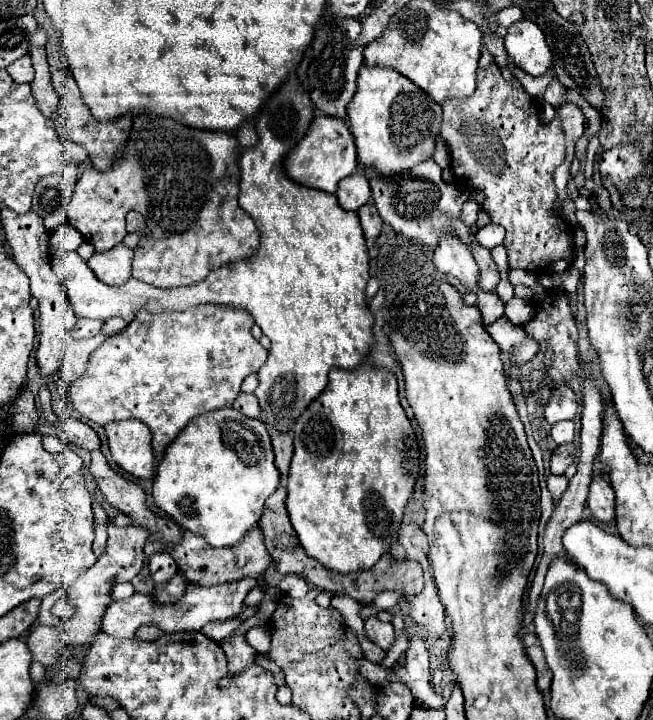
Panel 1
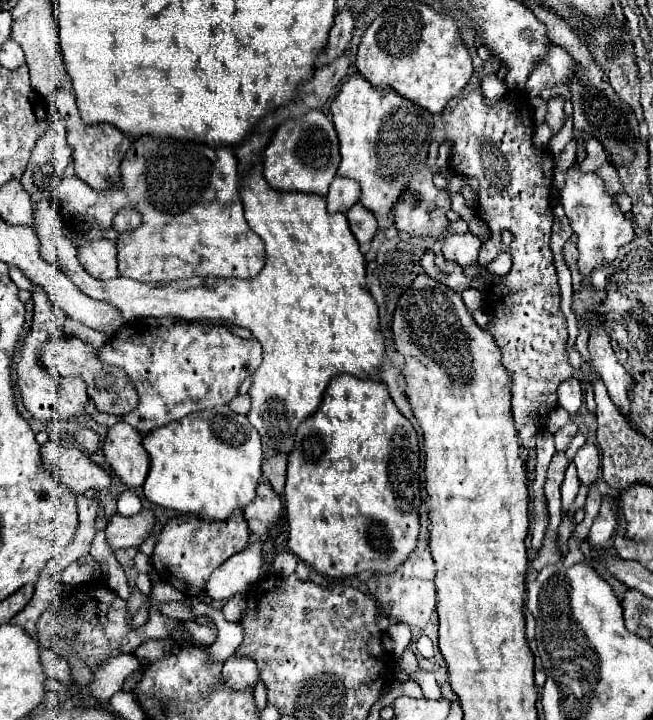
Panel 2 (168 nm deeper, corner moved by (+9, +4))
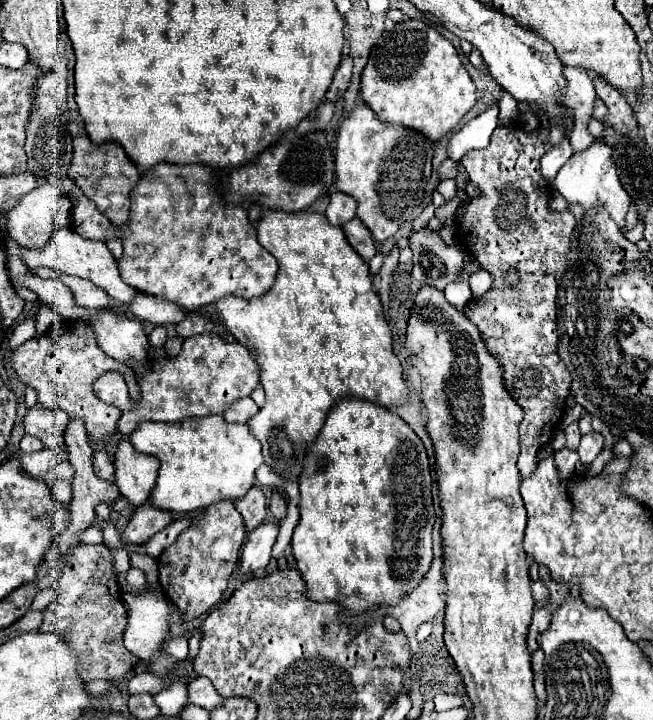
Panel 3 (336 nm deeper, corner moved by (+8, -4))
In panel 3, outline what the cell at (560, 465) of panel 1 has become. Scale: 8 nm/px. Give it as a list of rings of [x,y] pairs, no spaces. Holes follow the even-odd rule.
[[[572,423],[564,429],[566,433],[566,447],[576,451],[578,449],[578,443],[580,443],[580,429],[578,429],[578,423]]]

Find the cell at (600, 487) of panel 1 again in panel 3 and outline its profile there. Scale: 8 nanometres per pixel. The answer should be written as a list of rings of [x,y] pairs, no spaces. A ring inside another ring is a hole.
[[[590,431],[586,435],[582,435],[582,441],[580,441],[580,447],[578,447],[578,455],[580,455],[580,463],[584,467],[588,467],[594,457],[602,451],[602,445],[604,445],[604,437],[602,433],[598,431]]]

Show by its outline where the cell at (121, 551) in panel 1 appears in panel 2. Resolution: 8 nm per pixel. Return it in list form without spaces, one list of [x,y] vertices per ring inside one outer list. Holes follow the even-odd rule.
[[[143,509],[133,517],[121,517],[113,515],[105,527],[107,535],[107,545],[117,551],[117,549],[129,549],[129,547],[139,547],[147,533],[153,527],[153,511]]]

